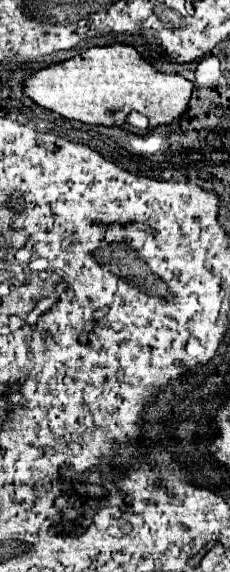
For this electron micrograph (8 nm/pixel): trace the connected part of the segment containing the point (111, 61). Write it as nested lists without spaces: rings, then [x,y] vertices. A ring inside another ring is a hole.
[[[126,44],[90,48],[80,56],[38,70],[24,84],[26,96],[30,96],[38,106],[64,118],[86,124],[118,126],[130,132],[138,132],[138,128],[126,122],[130,112],[144,114],[150,120],[150,128],[178,122],[188,112],[192,90],[192,82],[178,74],[154,70],[132,46]]]

